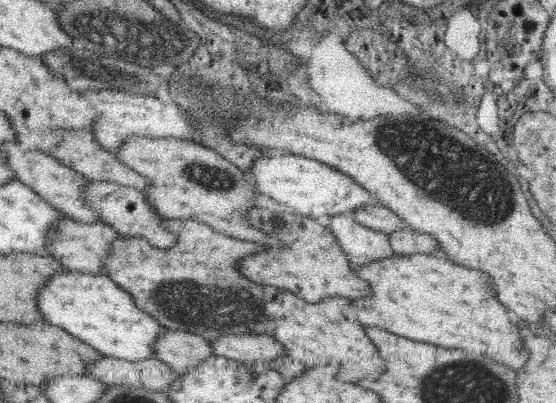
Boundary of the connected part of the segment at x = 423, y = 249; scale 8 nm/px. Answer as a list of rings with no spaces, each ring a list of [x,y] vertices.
[[[404,225],[391,232],[390,245],[394,255],[429,254],[441,255],[440,244],[435,238]]]

